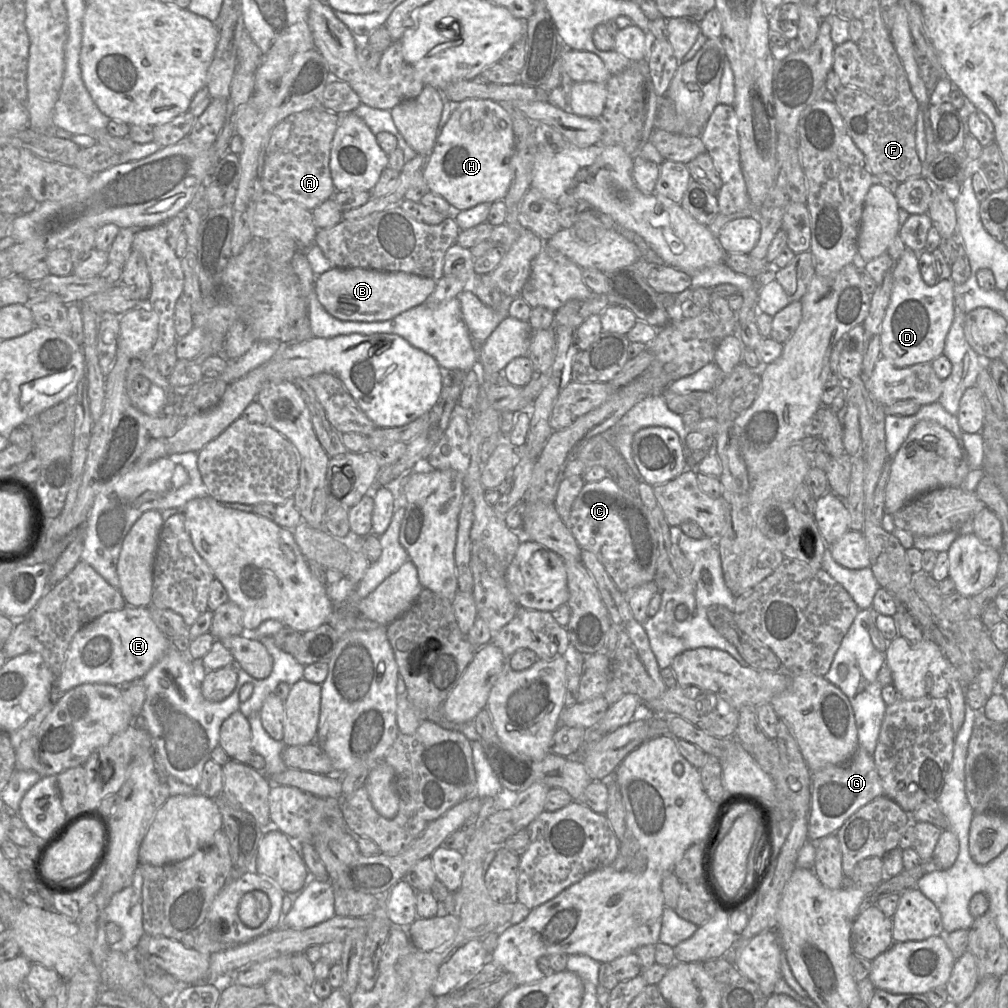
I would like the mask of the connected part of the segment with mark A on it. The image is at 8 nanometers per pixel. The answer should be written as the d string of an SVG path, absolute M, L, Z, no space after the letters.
M322 107L290 116L292 130L283 148L266 155L262 176L264 191L283 200L292 200L312 211L336 192L330 172L332 141L339 124L339 114Z

